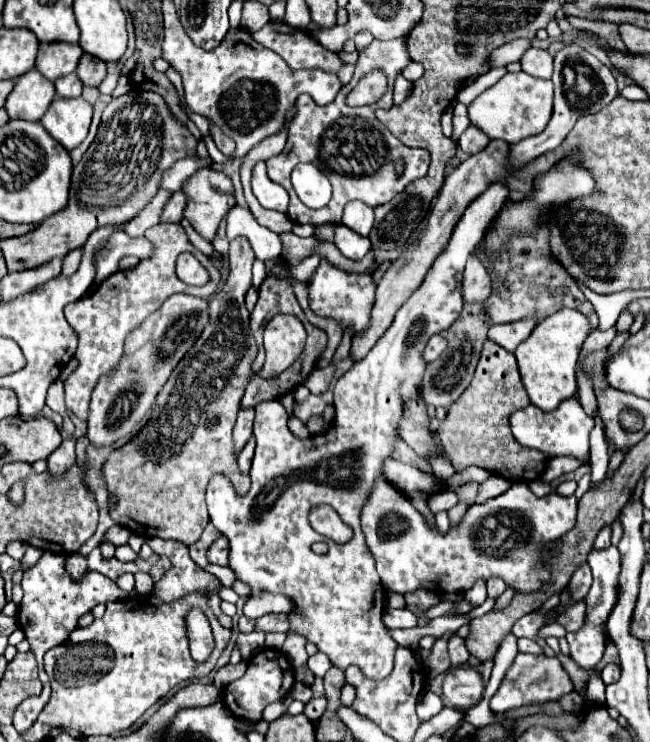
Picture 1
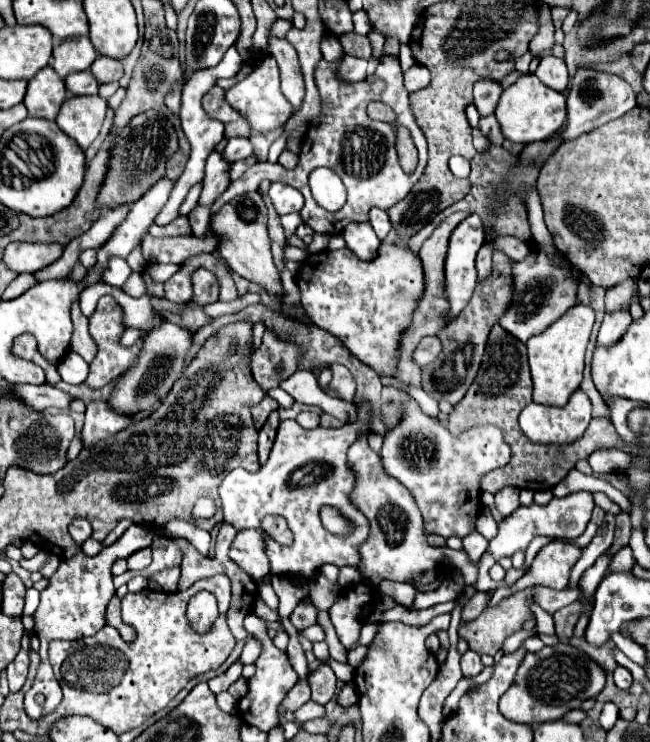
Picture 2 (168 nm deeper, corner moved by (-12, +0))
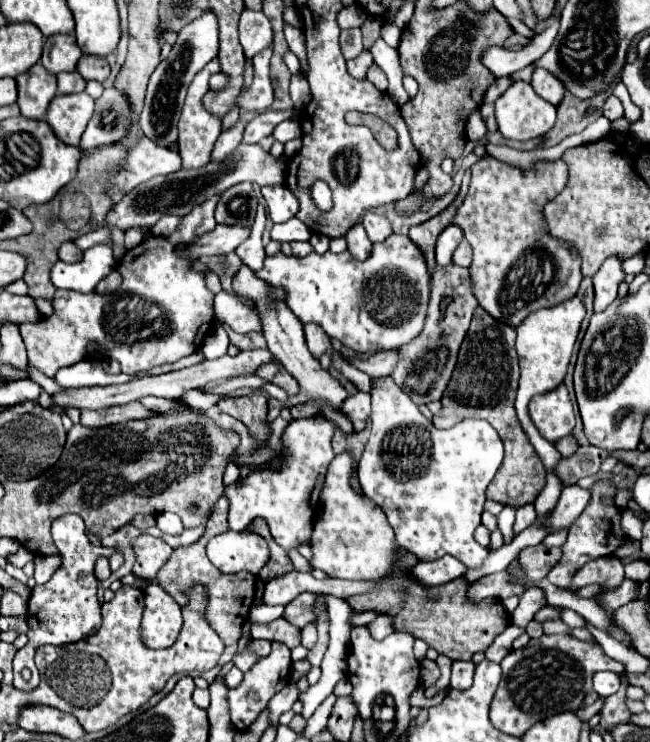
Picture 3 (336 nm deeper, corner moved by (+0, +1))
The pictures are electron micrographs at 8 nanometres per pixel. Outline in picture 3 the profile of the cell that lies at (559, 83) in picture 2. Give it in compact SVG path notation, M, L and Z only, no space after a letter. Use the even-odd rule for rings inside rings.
M546 68L534 70L532 88L536 90L538 96L542 96L544 100L548 100L552 104L558 104L564 94L564 86L560 84L560 80L556 80L556 76L552 76L552 72L548 72Z

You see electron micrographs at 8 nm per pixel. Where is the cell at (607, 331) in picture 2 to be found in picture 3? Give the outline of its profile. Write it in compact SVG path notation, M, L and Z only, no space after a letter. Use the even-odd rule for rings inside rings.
M614 256L608 258L594 276L594 312L604 312L616 300L616 290L622 280L622 262Z

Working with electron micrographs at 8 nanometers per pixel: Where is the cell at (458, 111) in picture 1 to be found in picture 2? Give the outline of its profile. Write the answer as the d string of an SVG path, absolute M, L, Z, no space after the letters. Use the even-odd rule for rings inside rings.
M490 79L478 81L474 85L474 105L476 105L480 117L486 117L486 115L494 113L502 91L504 91L502 85L498 85L496 81L490 81Z

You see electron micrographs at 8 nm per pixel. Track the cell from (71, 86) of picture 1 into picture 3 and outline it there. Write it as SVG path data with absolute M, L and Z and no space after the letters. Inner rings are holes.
M78 72L58 74L58 94L84 92L84 88L86 88L86 80Z

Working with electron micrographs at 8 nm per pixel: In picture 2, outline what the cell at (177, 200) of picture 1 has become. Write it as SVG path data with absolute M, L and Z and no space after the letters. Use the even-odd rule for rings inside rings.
M214 151L206 161L206 177L202 183L202 195L198 205L210 207L216 197L220 197L230 185L230 163L224 159L222 151Z

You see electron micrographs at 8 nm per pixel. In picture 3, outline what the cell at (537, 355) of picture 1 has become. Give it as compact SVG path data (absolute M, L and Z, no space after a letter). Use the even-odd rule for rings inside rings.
M574 296L554 308L534 312L520 324L520 328L516 328L516 332L518 332L516 352L520 358L520 386L518 386L518 394L516 394L516 412L518 412L521 426L535 450L544 450L544 440L546 439L542 438L537 428L530 422L528 402L532 396L546 394L562 384L584 312L586 310L584 310L582 300Z

